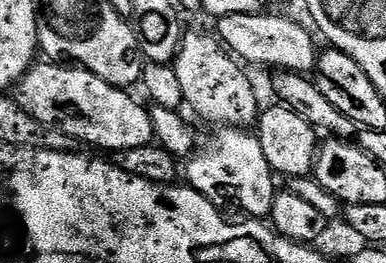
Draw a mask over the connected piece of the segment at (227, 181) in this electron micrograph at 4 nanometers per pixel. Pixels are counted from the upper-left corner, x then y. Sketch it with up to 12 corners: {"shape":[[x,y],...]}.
{"shape":[[226,127],[189,184],[247,218],[273,214],[280,186],[265,144]]}

